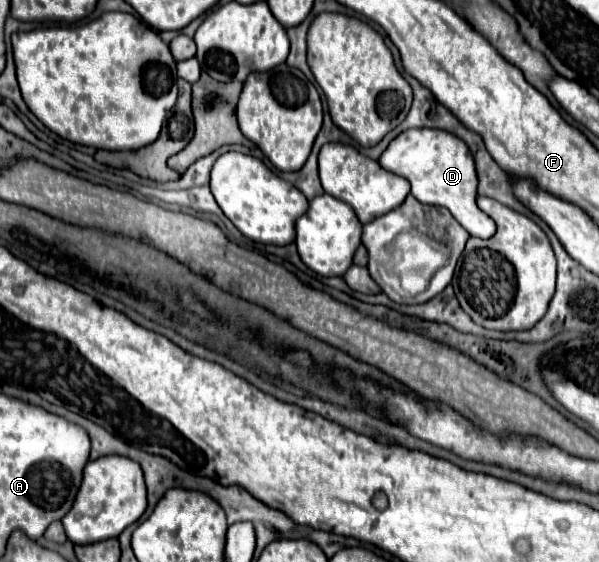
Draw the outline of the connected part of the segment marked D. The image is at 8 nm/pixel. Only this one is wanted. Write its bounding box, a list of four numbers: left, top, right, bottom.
[380,129,496,239]

